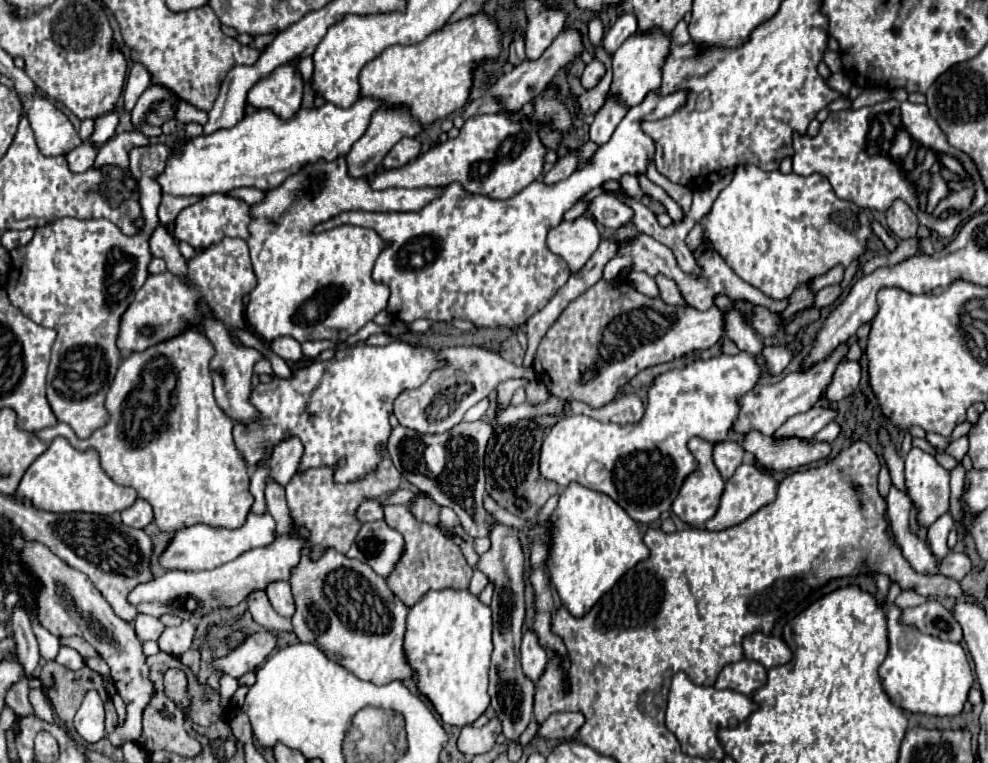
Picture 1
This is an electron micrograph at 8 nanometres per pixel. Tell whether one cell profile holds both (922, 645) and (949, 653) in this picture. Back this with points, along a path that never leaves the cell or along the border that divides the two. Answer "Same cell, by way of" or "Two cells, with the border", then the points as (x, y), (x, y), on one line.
Same cell, by way of (930, 655)

